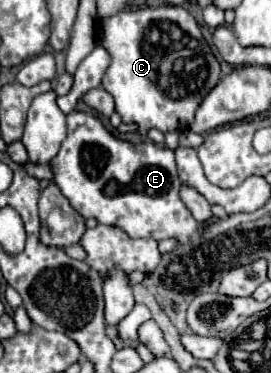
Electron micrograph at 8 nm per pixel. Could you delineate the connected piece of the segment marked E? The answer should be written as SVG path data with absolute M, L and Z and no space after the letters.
M73 111L67 115L67 139L61 143L61 151L51 161L53 181L61 193L69 199L73 209L83 217L93 217L103 225L123 229L129 237L151 237L155 241L177 237L183 245L193 233L197 233L197 221L191 211L179 199L179 175L175 167L175 155L171 149L163 149L153 141L131 143L117 139L99 117L87 111Z

